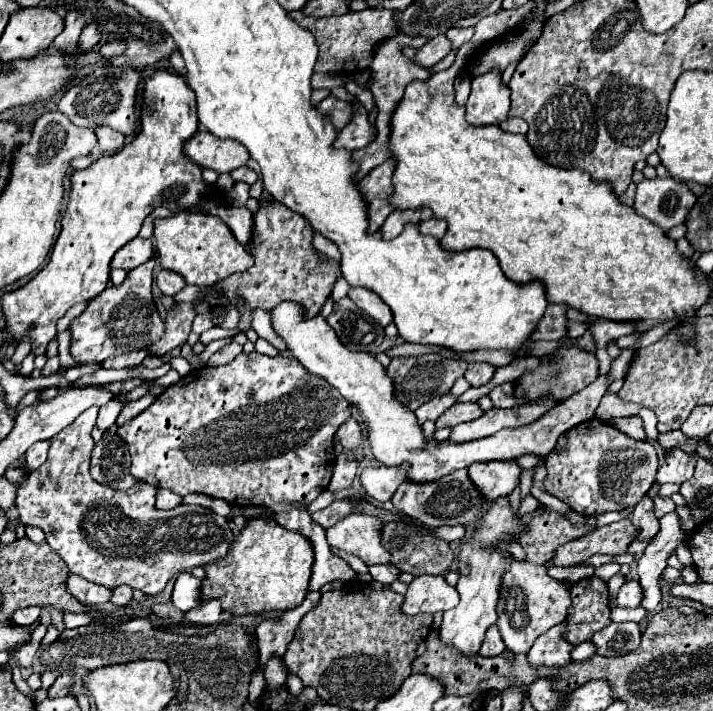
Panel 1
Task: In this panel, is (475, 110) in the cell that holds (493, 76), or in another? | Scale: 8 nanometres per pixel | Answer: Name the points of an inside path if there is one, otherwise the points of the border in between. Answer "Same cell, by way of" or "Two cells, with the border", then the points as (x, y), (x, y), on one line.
Same cell, by way of (487, 95)

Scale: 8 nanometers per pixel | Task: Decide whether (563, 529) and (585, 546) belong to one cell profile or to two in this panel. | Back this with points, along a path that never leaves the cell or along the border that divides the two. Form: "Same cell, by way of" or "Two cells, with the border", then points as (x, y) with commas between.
Two cells, with the border (551, 562), (555, 557), (555, 550), (558, 550), (558, 547), (565, 545), (567, 542), (575, 541), (577, 538), (584, 537), (584, 535), (599, 527)

